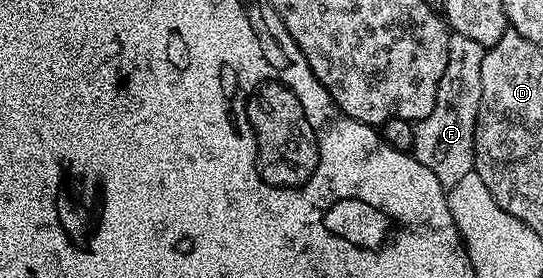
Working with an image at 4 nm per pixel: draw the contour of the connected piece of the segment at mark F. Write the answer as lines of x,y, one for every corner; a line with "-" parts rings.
455,33
448,37
448,60
446,69
442,73
442,81
438,81
438,93
434,101
434,109
426,118
415,124
414,145
411,154
416,156
434,177
445,188
453,187
461,177
466,177
476,166
474,157
474,129
478,117
478,105
482,101
482,61
484,60
485,47
478,45
478,41
470,41
470,37
462,37

